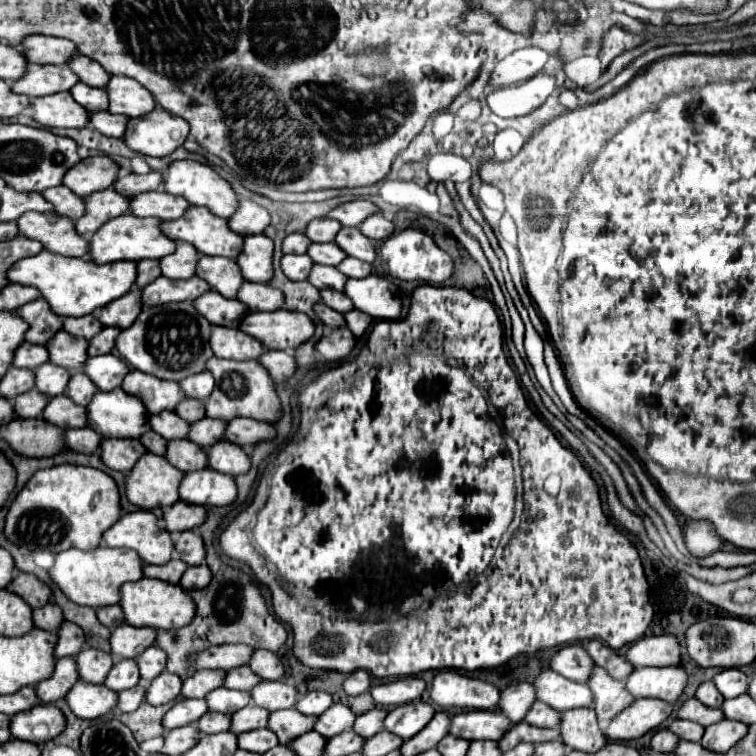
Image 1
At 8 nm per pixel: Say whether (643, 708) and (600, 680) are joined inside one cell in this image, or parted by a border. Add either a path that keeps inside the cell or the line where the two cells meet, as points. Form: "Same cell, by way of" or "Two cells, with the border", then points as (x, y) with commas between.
Two cells, with the border (603, 728), (609, 725), (617, 714), (620, 714), (625, 708), (633, 704), (636, 699)

